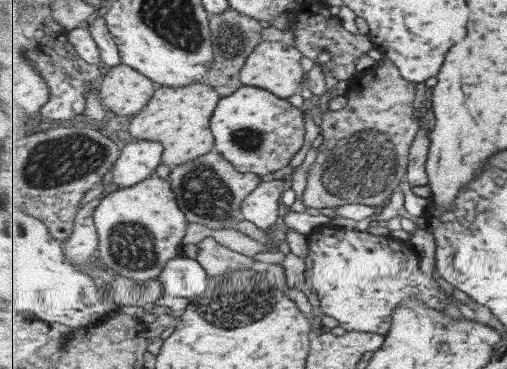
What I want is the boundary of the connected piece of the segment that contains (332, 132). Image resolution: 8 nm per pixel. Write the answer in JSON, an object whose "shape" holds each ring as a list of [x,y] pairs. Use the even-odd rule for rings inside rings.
{"shape":[[[389,60],[378,62],[376,66],[359,72],[357,77],[352,79],[346,95],[346,106],[322,116],[320,134],[324,135],[324,143],[319,149],[318,159],[310,166],[307,185],[302,195],[302,201],[307,207],[335,209],[352,203],[383,207],[390,203],[390,195],[399,191],[407,177],[409,151],[417,138],[416,133],[420,131],[418,110],[414,108],[416,87],[416,82],[407,80],[397,64]]]}

